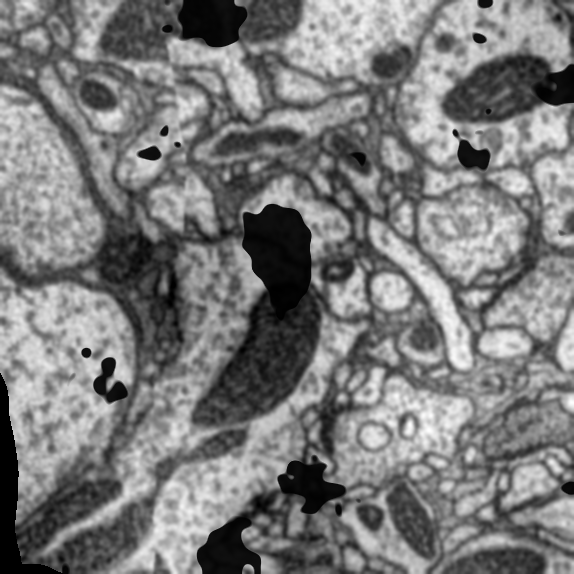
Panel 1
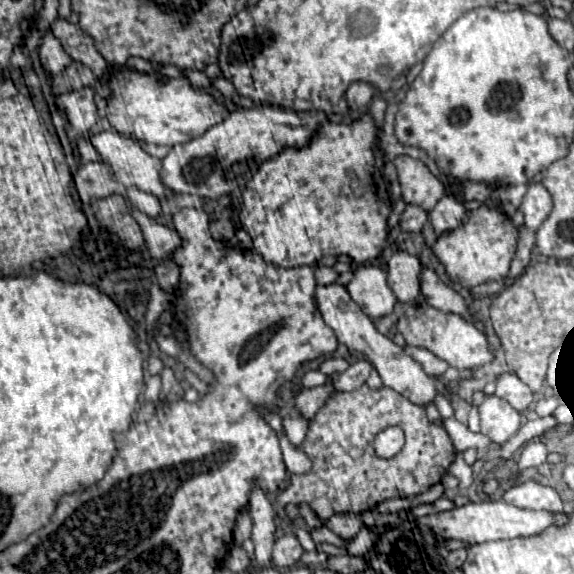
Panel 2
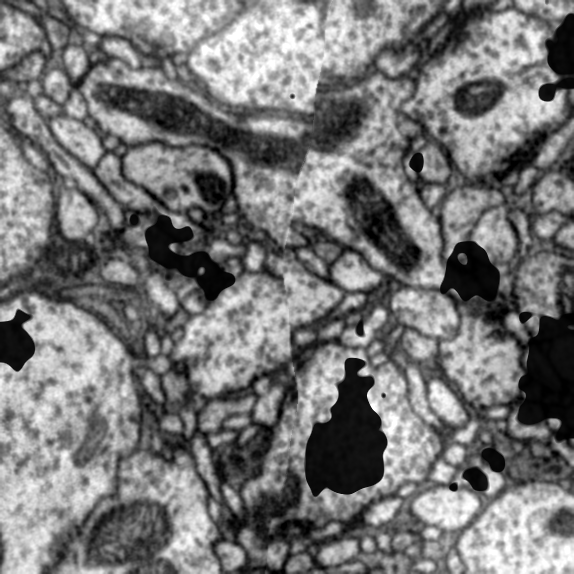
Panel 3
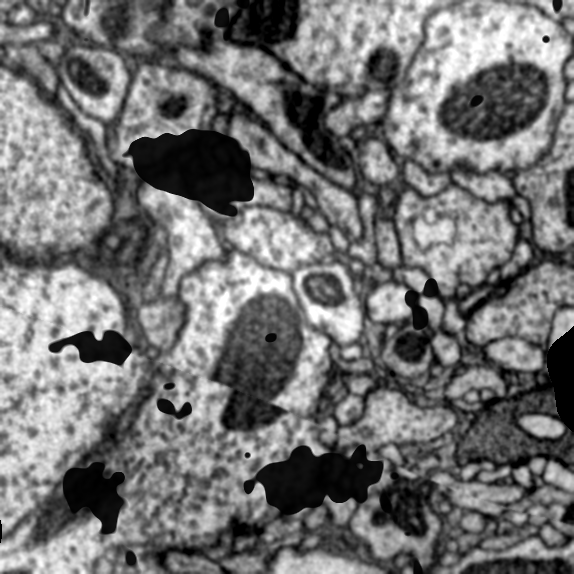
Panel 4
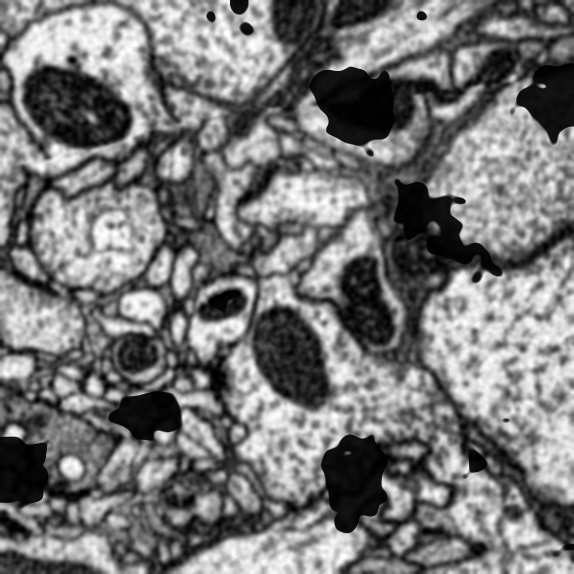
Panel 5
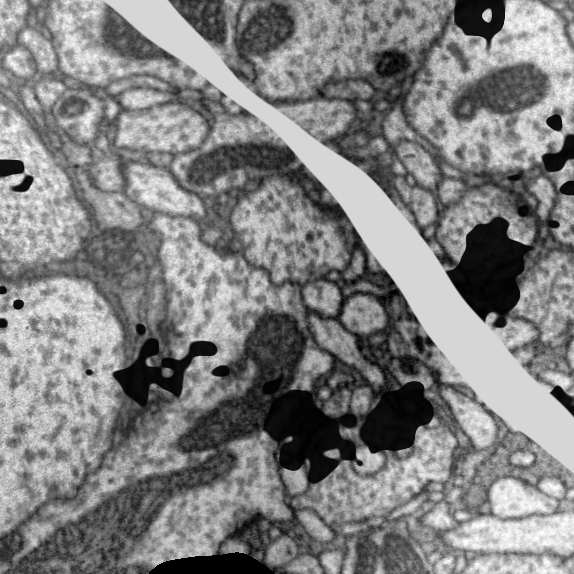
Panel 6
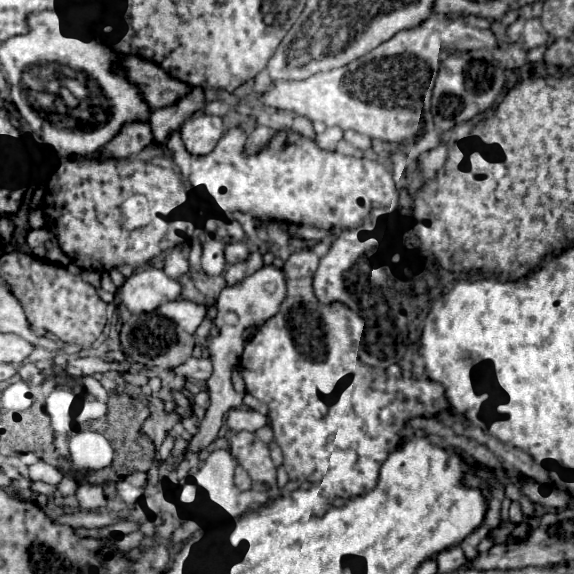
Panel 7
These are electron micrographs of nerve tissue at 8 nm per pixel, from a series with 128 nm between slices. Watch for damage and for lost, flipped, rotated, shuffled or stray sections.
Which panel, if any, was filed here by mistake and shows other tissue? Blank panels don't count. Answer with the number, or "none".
none

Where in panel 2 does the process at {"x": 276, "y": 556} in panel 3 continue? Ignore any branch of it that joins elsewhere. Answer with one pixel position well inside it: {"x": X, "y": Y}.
{"x": 288, "y": 551}

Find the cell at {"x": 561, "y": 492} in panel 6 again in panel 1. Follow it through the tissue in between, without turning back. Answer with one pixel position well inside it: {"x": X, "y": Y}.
{"x": 557, "y": 468}

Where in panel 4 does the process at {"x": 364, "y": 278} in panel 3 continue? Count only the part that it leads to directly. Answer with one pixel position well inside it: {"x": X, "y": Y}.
{"x": 388, "y": 303}

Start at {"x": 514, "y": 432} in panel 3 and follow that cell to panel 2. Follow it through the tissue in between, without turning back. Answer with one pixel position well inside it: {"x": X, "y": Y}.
{"x": 499, "y": 421}

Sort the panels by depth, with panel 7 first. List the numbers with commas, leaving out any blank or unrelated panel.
7, 5, 4, 1, 6, 2, 3

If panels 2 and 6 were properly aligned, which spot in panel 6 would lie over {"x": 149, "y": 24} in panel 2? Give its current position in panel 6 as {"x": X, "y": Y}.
{"x": 133, "y": 40}

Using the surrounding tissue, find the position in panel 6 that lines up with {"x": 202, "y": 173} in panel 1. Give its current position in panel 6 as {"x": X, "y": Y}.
{"x": 199, "y": 188}

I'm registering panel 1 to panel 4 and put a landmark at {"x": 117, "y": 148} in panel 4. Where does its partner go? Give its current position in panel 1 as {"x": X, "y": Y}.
{"x": 129, "y": 164}

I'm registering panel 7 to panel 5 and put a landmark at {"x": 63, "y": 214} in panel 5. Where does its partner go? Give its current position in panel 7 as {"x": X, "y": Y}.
{"x": 83, "y": 195}

